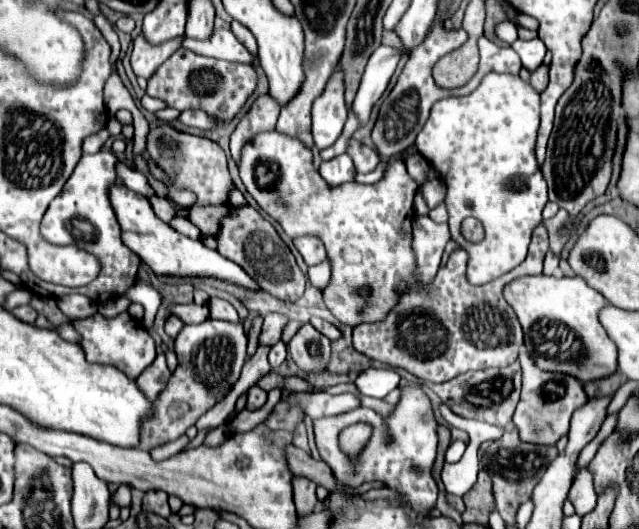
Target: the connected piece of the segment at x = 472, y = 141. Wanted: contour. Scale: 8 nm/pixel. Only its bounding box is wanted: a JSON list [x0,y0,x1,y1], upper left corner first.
[416,73,548,285]

